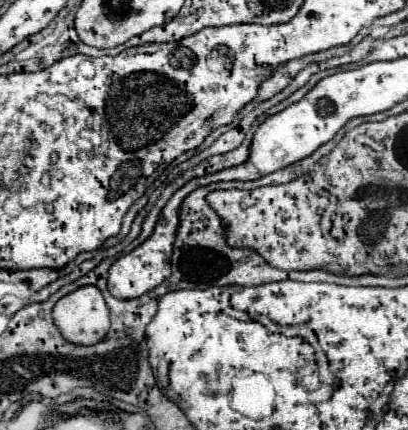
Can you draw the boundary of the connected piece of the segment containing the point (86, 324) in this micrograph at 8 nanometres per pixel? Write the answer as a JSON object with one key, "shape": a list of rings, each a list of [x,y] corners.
{"shape":[[[82,286],[78,290],[74,290],[72,294],[60,298],[56,302],[52,314],[54,314],[54,324],[60,330],[60,334],[64,336],[64,340],[70,344],[76,344],[76,346],[94,346],[94,344],[102,342],[110,328],[110,312],[96,286]]]}

